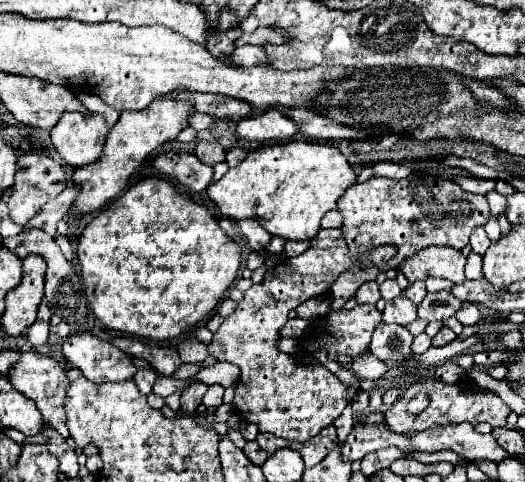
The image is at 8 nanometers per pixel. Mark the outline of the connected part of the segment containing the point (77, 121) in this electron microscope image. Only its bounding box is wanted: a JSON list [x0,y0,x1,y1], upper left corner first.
[50,113,108,167]

